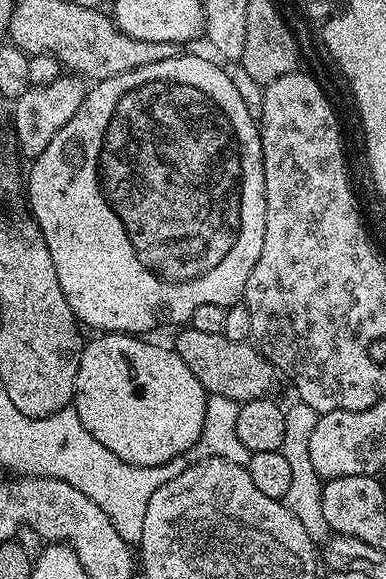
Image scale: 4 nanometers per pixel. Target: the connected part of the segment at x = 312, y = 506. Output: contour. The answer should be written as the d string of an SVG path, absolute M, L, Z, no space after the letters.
M294 401L295 404L290 404L286 407L286 428L285 439L280 448L280 452L285 455L288 465L292 468L292 485L284 500L287 509L296 515L301 521L301 526L305 527L305 532L308 534L310 541L315 544L317 548L326 547L326 544L331 541L333 535L329 522L325 520L325 512L321 505L321 492L323 481L313 469L313 462L310 459L309 445L310 436L320 415L309 407L303 401Z

